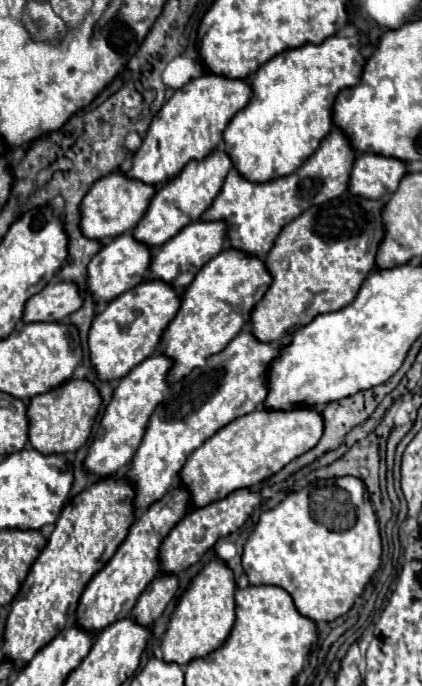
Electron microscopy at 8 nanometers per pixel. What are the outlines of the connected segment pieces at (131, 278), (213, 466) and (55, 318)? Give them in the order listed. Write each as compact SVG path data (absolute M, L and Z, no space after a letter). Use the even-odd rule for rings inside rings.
M124 233L114 237L110 243L106 243L98 255L88 263L88 281L86 287L92 293L96 303L110 303L112 299L116 299L118 295L130 291L132 287L140 285L146 275L148 275L148 267L150 267L150 259L152 259L152 251L150 247L138 243L132 233Z
M312 407L294 411L258 409L238 417L238 421L222 427L212 439L198 447L182 467L178 477L190 493L190 509L220 501L236 489L258 485L278 473L294 457L310 451L318 443L318 437L322 437L322 417L318 417L318 411Z
M52 281L40 293L32 295L22 313L24 323L48 321L48 323L62 323L82 307L82 297L76 285L66 281Z

